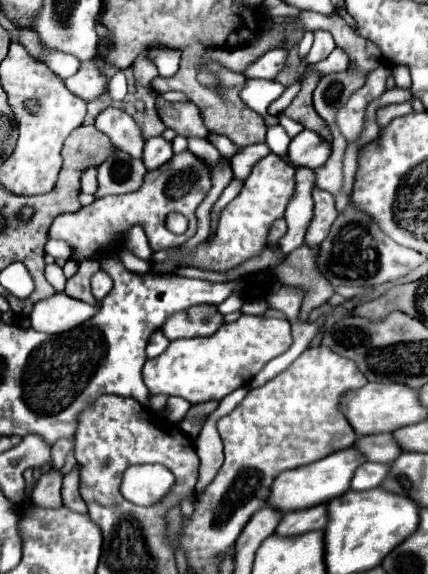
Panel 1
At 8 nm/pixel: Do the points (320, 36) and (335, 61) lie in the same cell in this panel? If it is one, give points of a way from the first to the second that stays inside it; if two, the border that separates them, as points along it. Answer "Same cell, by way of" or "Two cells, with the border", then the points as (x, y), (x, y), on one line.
Two cells, with the border (309, 68), (311, 66), (316, 66), (320, 61), (327, 59), (335, 51), (335, 48), (337, 47)

